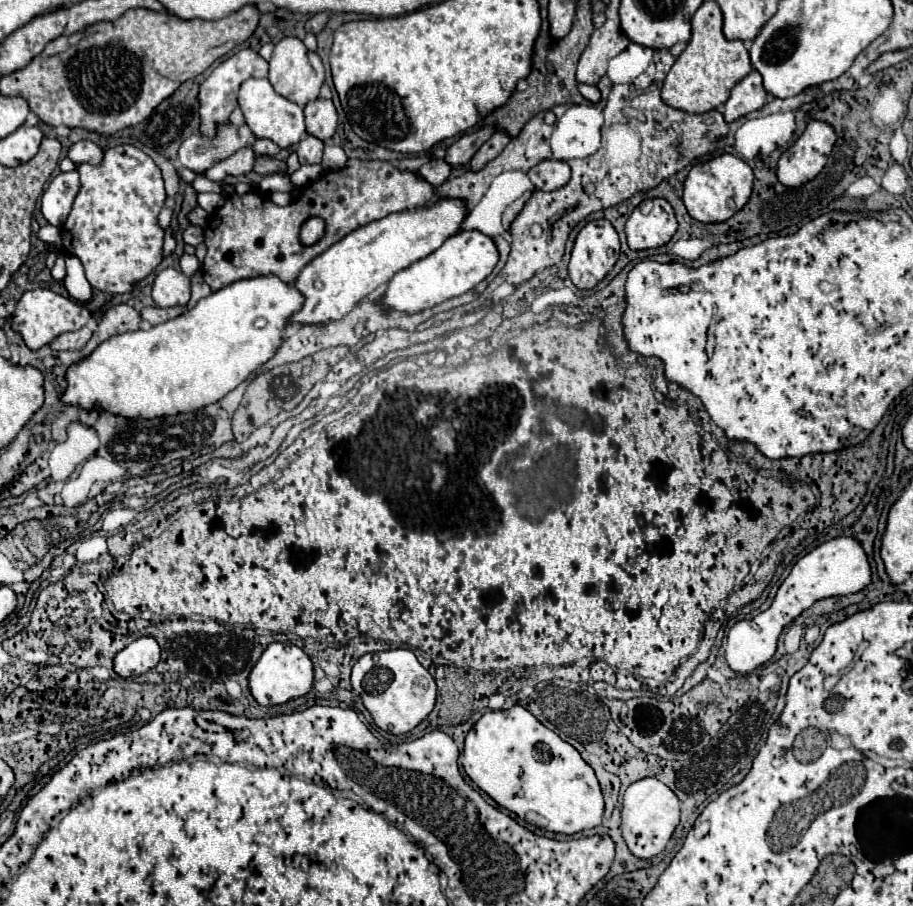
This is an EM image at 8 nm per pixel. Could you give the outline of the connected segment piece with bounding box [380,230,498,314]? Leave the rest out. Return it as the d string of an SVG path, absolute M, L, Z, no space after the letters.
M462 230L450 236L438 250L434 250L426 258L398 272L390 280L390 286L380 300L394 310L414 314L472 290L474 286L478 286L478 282L482 282L486 276L492 274L496 264L498 264L498 248L494 246L494 240L478 230L468 232Z

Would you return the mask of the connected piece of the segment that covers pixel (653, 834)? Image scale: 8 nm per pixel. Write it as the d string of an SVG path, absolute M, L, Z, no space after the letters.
M642 778L626 788L622 800L622 834L630 852L638 858L652 858L660 854L666 848L674 828L678 826L680 802L676 794L656 778Z

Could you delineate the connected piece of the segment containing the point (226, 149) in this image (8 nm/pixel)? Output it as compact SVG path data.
M222 122L216 126L214 138L204 138L200 132L186 138L178 150L178 156L182 166L196 172L204 172L214 164L230 158L244 146L252 146L258 156L276 156L280 152L274 142L254 138L246 124L234 126L230 122Z

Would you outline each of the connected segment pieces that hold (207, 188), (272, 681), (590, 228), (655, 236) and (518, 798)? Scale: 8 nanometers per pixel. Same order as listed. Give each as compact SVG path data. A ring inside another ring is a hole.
M200 176L194 180L194 190L196 192L222 192L222 186L220 186L220 182L212 182L212 180Z
M272 642L262 652L260 660L256 662L248 678L250 692L260 706L274 706L284 704L292 698L300 698L312 690L312 682L314 682L314 670L310 658L290 642Z
M604 218L602 220L590 220L580 230L580 234L574 242L572 258L570 258L570 266L568 266L568 276L578 290L592 290L614 268L618 254L620 254L620 240L618 240L618 232L614 230L614 226Z
M664 198L644 200L626 222L628 246L632 250L660 248L672 240L676 230L678 222L674 210Z
M512 706L510 710L486 712L466 734L462 766L468 778L480 790L484 790L494 802L514 812L518 818L530 824L536 824L538 828L570 836L570 834L594 828L602 822L604 799L594 770L582 760L582 756L578 754L574 746L570 746L550 728L540 724L522 706Z

